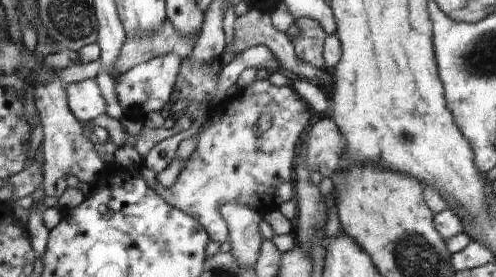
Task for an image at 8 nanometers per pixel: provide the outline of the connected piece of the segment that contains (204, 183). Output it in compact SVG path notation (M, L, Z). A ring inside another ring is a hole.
M268 79L255 80L236 94L226 97L223 103L210 108L208 120L203 131L198 131L197 148L185 160L186 166L178 173L176 179L165 183L160 178L155 186L156 192L164 197L171 205L179 208L183 213L196 218L210 236L210 241L217 245L230 239L227 221L222 217L221 207L229 202L245 204L262 211L277 210L277 207L289 199L293 199L293 157L299 135L307 127L311 113L307 104L297 95L293 88L287 86L275 87Z

